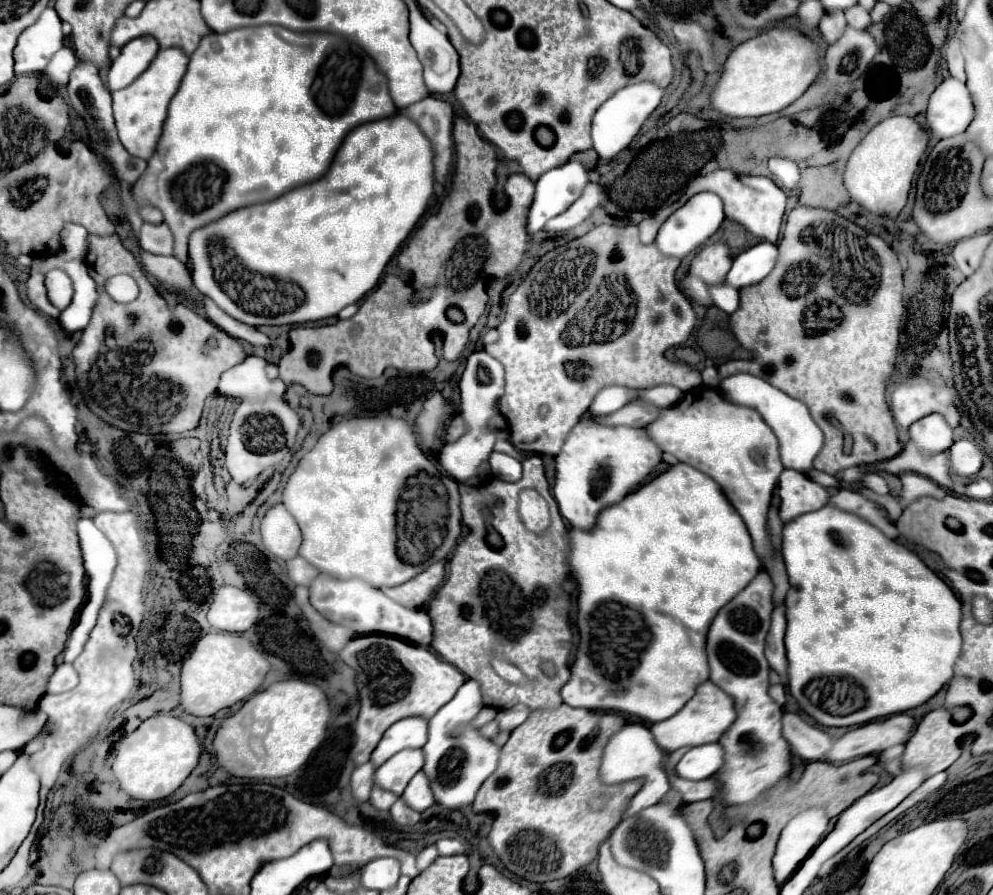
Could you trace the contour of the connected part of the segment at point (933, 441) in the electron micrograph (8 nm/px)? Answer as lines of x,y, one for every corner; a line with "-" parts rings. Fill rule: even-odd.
930,413
928,417
910,425
910,439
922,453
940,453
954,443
952,427
940,413

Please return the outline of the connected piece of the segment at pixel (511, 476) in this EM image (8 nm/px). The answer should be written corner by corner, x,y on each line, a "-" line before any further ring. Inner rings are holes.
493,451
490,455
492,475
504,481
518,481
522,477
520,461
507,454

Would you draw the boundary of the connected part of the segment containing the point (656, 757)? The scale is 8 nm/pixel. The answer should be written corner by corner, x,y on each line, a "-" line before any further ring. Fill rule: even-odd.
630,723
626,725
622,731
618,731
606,745
604,749
604,757
602,757
602,767
600,767
600,777
606,785
612,783
622,783
622,781
630,781
630,779
638,779
644,777
644,787
640,789
640,793
630,801
624,817
630,817
632,813
640,813
640,809
646,809
654,803
658,803
664,793
666,793
666,779
664,779
664,769
662,769
662,755
664,751
656,745
650,729
642,723

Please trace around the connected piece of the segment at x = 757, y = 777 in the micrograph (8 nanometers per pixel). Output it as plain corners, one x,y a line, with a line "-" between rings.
762,569
762,573
758,573
758,577
742,593
720,609
708,631
706,653
710,681
734,697
738,711
736,723
720,739
726,761
716,773
716,779
726,805
754,803
790,773
790,745
782,737
782,707
768,695
770,667
764,657
770,613
774,609
772,591
772,579
768,571

